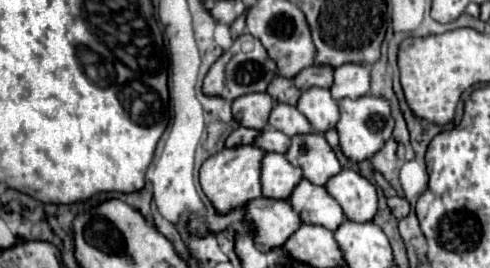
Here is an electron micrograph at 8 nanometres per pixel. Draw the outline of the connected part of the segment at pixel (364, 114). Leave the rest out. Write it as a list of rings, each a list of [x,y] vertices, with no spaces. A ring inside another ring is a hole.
[[[361,96],[357,100],[343,98],[343,100],[339,100],[339,110],[341,110],[341,118],[335,128],[339,134],[341,152],[349,160],[353,160],[353,162],[369,160],[391,138],[393,118],[391,118],[391,110],[389,110],[389,100],[379,98],[379,96]]]

